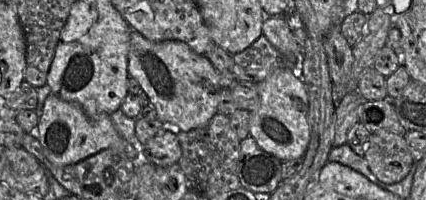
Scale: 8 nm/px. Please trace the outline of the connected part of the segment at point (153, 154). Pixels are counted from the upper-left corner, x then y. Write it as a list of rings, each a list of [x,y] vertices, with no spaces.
[[[161,130],[144,145],[144,154],[156,167],[168,167],[179,162],[182,149],[177,135]]]

